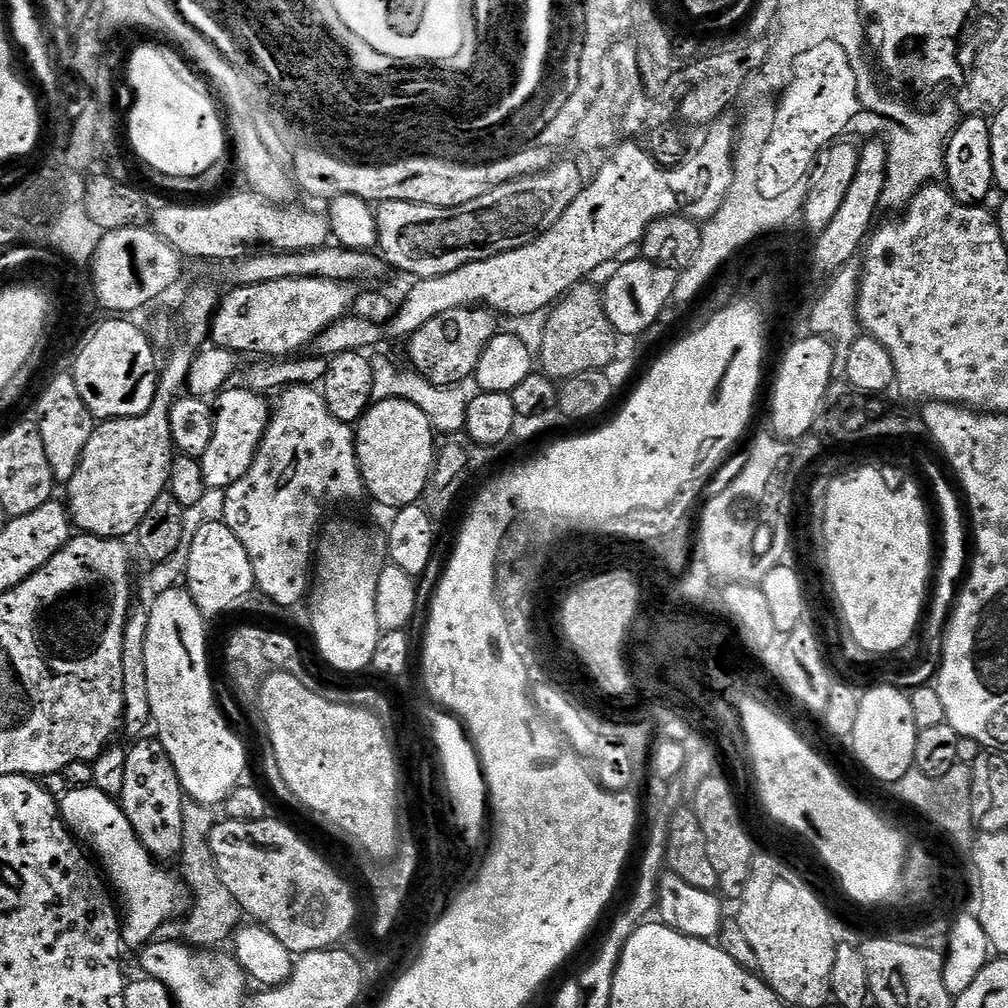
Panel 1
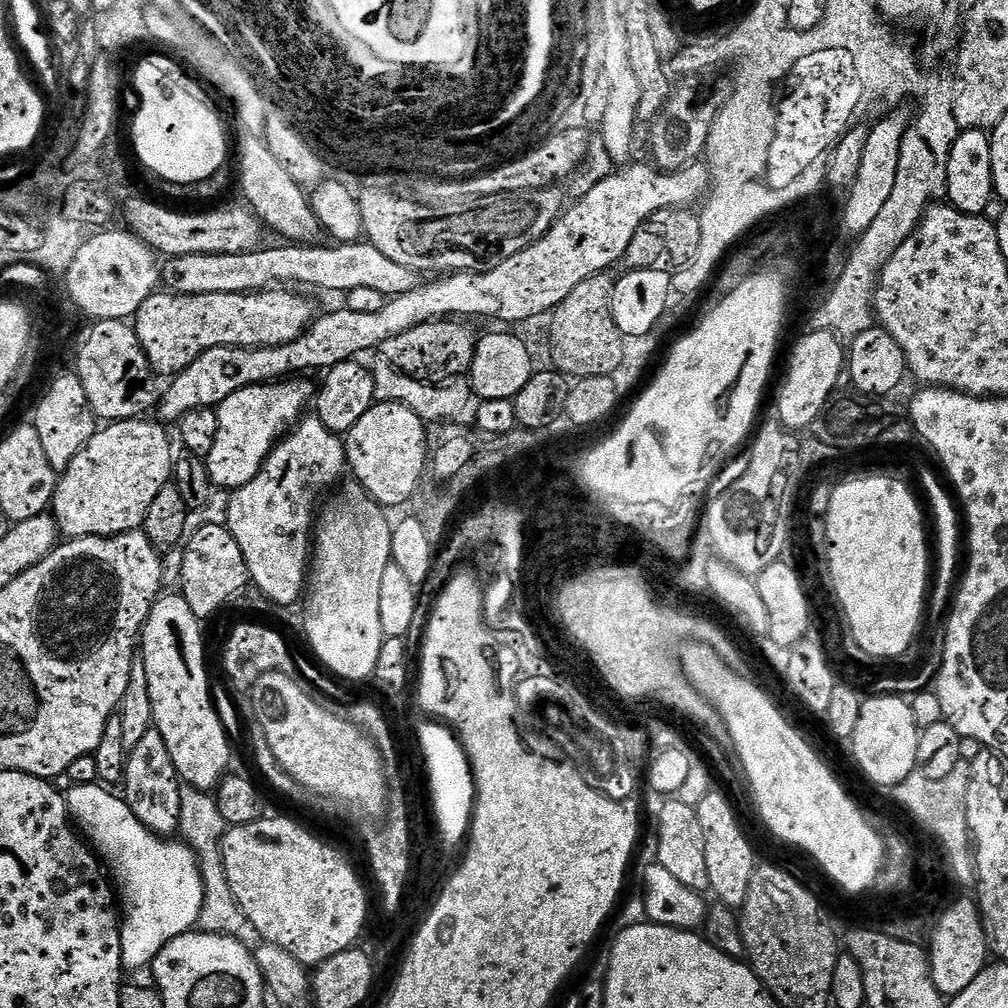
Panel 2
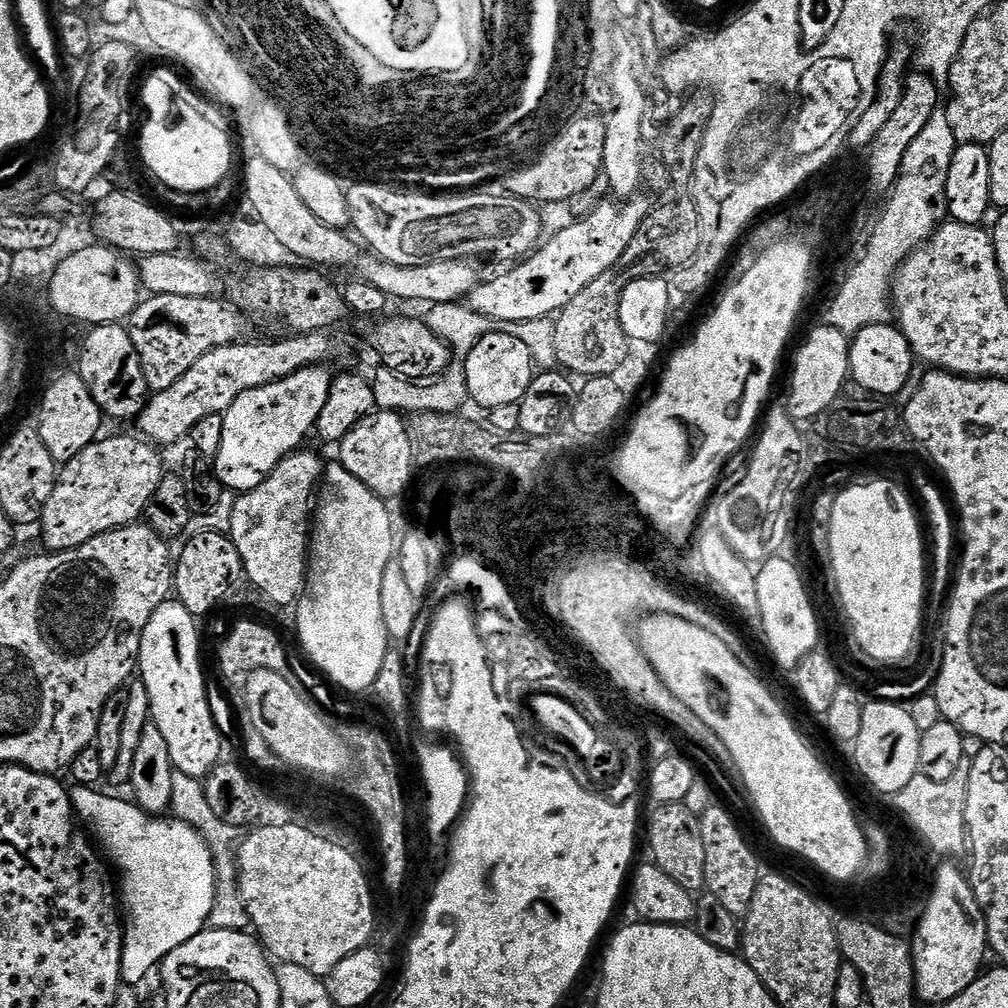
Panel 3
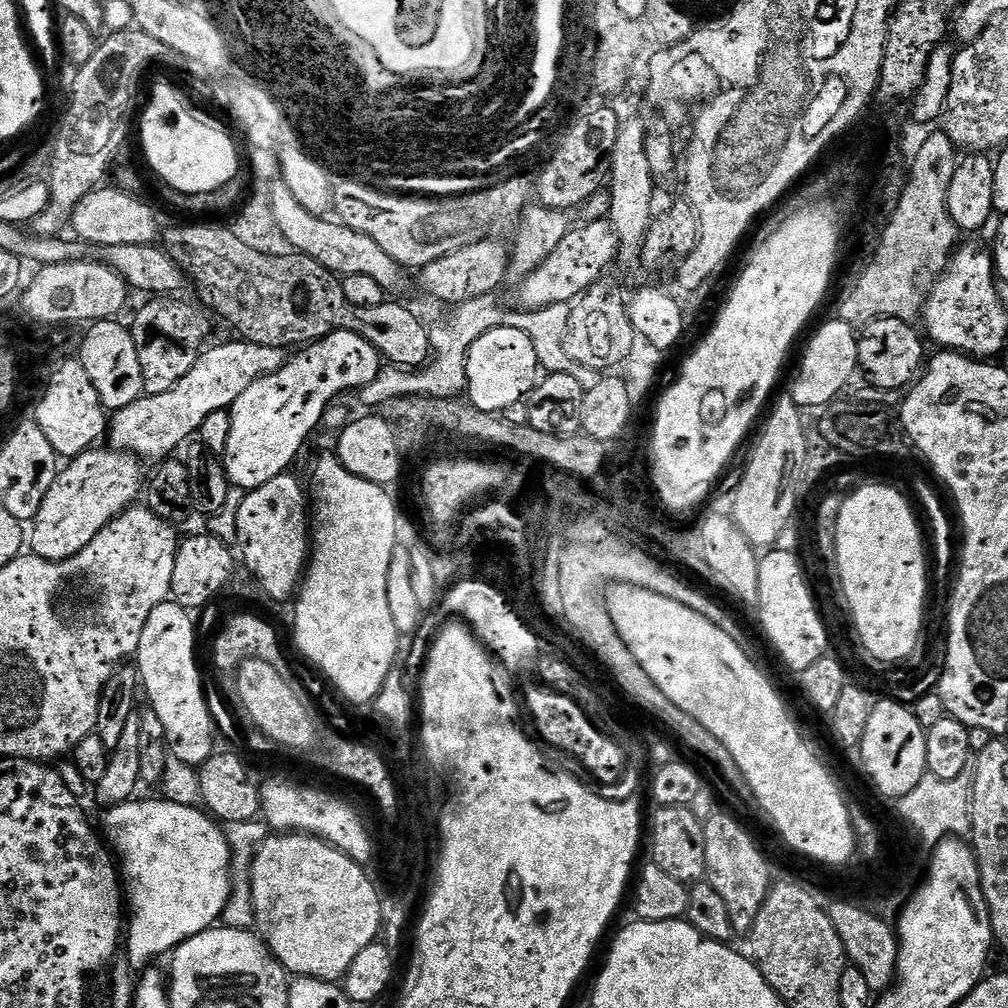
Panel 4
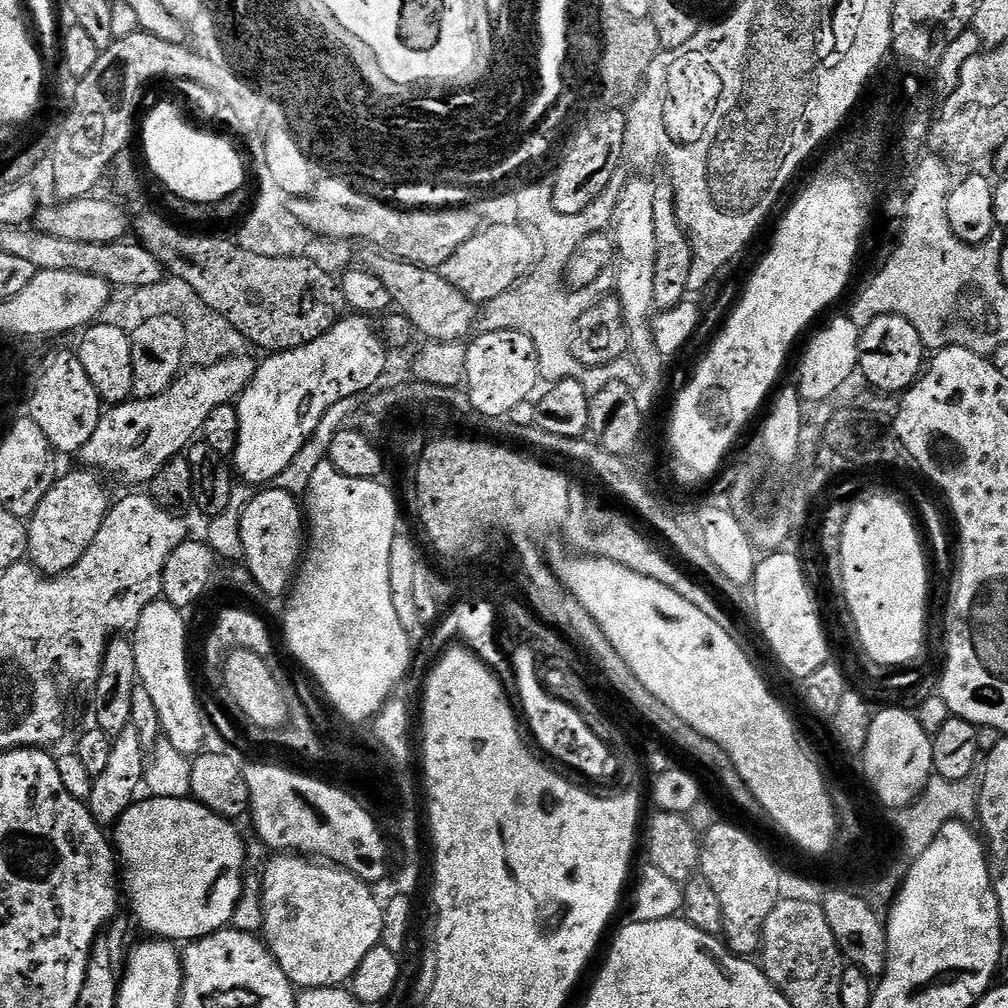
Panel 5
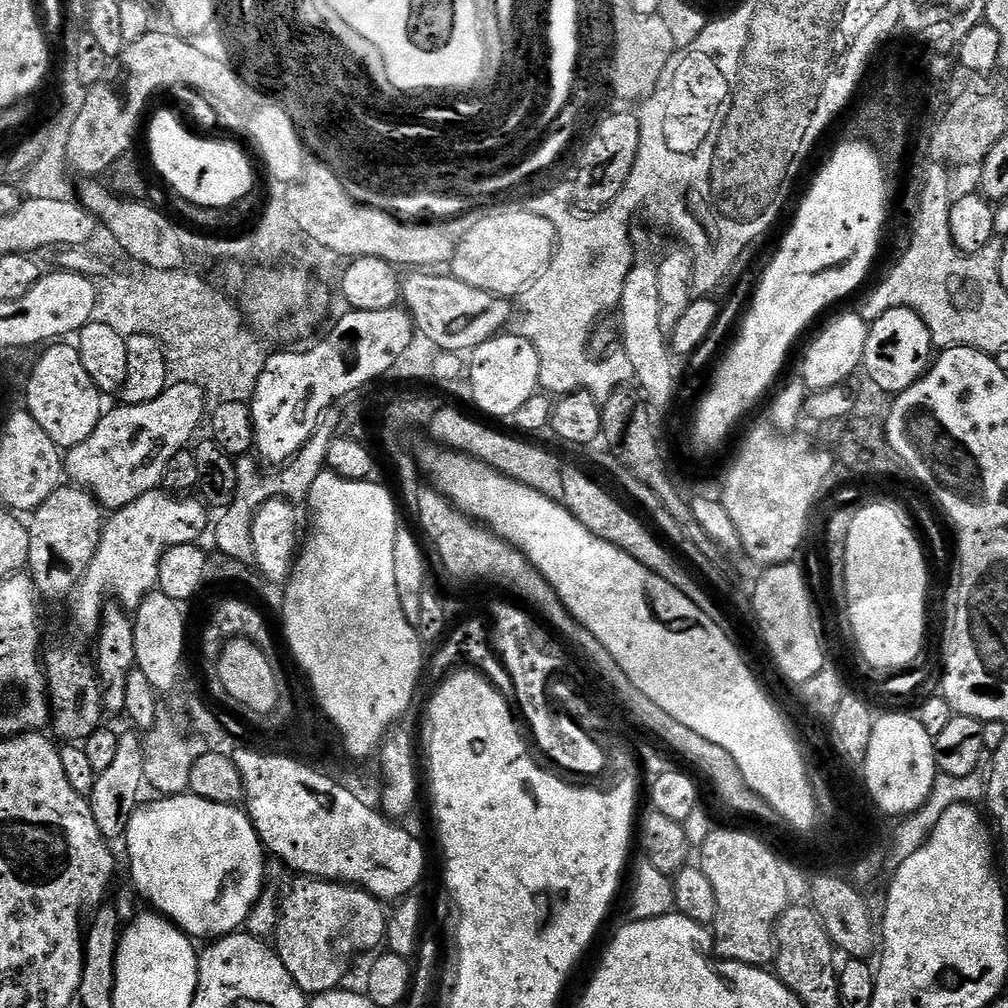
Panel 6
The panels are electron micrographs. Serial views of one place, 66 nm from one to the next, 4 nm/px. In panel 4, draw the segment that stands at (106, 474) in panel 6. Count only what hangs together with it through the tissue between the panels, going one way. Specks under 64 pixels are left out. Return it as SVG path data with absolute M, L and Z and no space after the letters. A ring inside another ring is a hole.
M247 342L235 343L220 344L212 349L209 347L197 359L194 367L166 394L143 395L130 406L111 413L107 443L116 451L127 452L144 462L163 461L175 453L172 451L180 443L183 445L191 441L210 414L231 409L238 394L254 386L258 378L266 378L284 365L285 349Z

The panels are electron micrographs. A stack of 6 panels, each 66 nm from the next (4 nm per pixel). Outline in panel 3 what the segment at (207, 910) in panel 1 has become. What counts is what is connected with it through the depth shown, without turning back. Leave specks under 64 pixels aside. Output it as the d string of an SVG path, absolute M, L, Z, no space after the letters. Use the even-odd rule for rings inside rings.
M176 771L172 803L175 819L186 822L191 828L198 830L202 839L210 846L214 858L216 893L214 894L214 910L210 910L207 927L209 929L217 928L218 930L245 931L251 925L251 918L246 910L246 902L242 902L240 871L236 865L238 830L234 826L222 822L222 818L218 818L218 814L214 814L210 802L206 802L203 779L187 776Z

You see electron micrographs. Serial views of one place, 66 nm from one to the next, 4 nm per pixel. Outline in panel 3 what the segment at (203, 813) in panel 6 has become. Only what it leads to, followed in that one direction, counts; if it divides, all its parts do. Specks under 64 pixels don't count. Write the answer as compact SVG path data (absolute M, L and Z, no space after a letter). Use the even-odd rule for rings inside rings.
M76 786L71 789L72 806L75 815L78 817L81 825L89 824L92 827L91 835L96 835L95 843L102 849L103 855L116 863L116 868L120 871L120 880L118 876L118 896L122 901L122 927L124 929L124 953L120 959L120 979L125 985L140 986L140 983L148 976L148 971L155 969L162 960L166 958L172 950L181 946L184 942L189 942L190 938L194 938L206 928L208 919L210 918L210 910L214 910L214 894L216 893L216 871L214 870L214 858L210 846L200 836L198 830L191 828L186 822L175 818L165 818L164 816L151 816L149 812L144 812L131 799L119 800L116 796L107 796L104 792L96 792L92 786Z

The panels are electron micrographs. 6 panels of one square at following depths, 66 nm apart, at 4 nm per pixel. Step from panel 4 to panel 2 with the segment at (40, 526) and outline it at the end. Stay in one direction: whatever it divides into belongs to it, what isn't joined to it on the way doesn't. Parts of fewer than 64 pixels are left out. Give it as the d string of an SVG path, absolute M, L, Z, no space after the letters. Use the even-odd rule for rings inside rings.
M137 418L134 420L117 420L107 423L104 427L97 429L95 435L92 436L90 442L83 447L82 450L74 456L67 470L59 475L56 483L55 496L52 499L50 509L51 515L56 520L56 527L61 535L67 539L76 539L78 537L92 536L117 536L123 532L134 532L143 529L144 519L146 518L146 510L150 510L150 505L154 503L154 497L157 496L158 490L162 490L169 484L174 476L174 455L172 456L172 444L168 441L168 432L163 423L155 422L151 424L148 418Z

